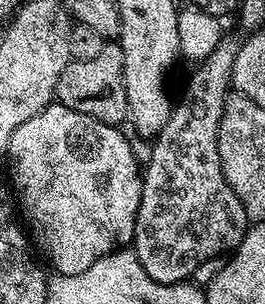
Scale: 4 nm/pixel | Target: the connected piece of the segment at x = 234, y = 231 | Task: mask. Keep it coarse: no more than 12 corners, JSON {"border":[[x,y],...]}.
{"border":[[239,44],[187,80],[145,160],[133,251],[162,284],[243,241],[219,127]]}

